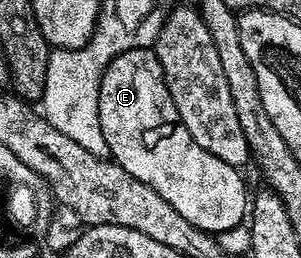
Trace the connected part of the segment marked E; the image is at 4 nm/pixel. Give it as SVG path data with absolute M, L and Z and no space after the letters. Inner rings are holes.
M146 47L129 49L111 60L99 90L99 116L105 145L109 145L111 150L110 158L119 163L125 173L137 177L137 181L145 181L145 185L157 189L157 193L161 193L161 197L165 197L165 201L169 201L169 205L173 205L189 225L197 225L197 229L202 231L222 233L244 222L249 211L249 194L239 176L242 175L240 168L225 165L225 161L213 157L213 153L201 149L201 145L193 141L177 113L177 105L173 105L173 97L165 85L163 70L154 50Z

